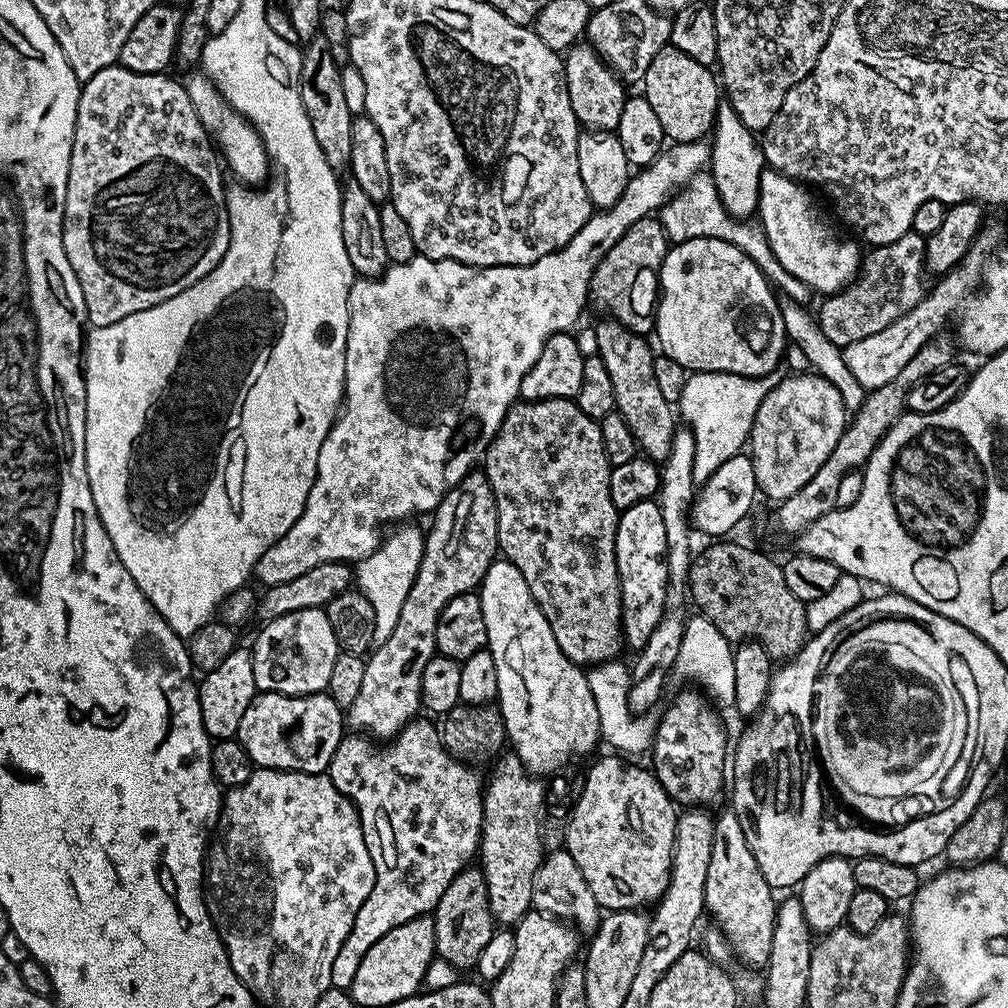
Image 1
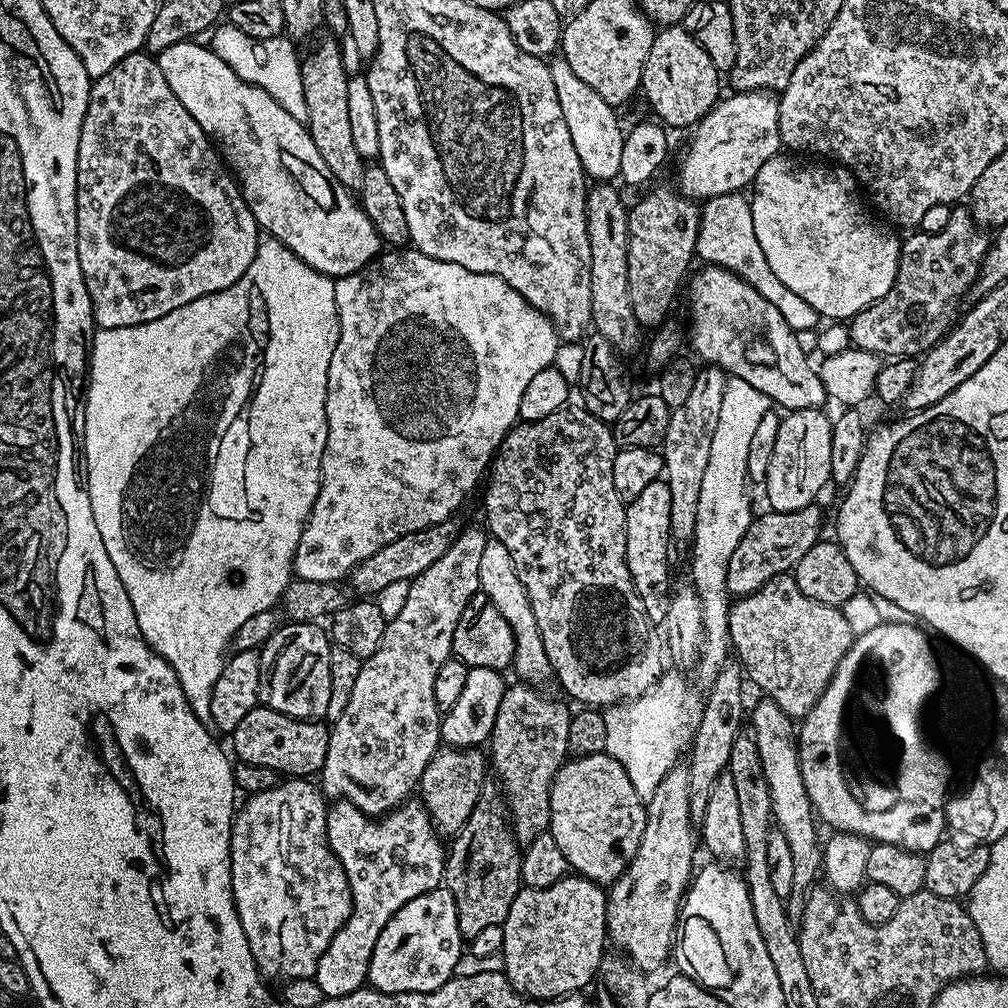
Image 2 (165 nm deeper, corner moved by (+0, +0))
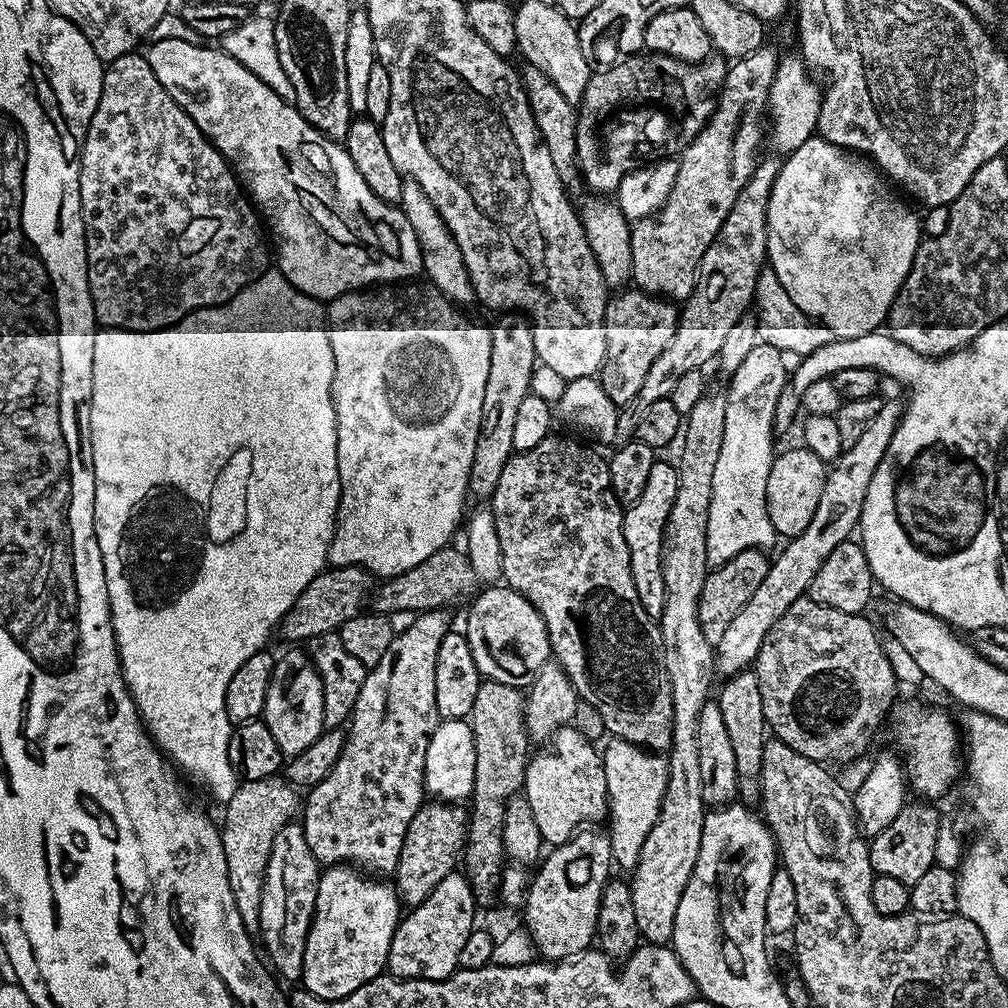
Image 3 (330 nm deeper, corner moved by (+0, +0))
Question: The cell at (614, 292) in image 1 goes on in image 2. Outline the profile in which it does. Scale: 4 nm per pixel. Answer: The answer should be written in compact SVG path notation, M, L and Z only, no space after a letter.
M675 187L656 188L653 192L648 192L636 205L631 205L628 208L628 273L630 274L630 306L634 306L634 318L638 318L641 329L656 330L660 328L665 321L669 319L668 311L672 308L672 303L676 300L676 291L681 291L682 285L685 283L686 277L689 275L688 267L691 266L692 260L696 256L696 239L698 238L700 211L693 201L689 200L687 196L680 195Z

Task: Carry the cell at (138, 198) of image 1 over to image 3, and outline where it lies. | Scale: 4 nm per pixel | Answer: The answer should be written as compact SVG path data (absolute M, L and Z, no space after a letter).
M135 51L119 56L117 60L111 61L104 70L104 85L102 86L102 94L98 98L98 106L94 110L94 118L90 118L90 126L88 132L84 135L84 143L80 149L80 212L84 216L84 237L87 246L87 280L90 286L90 294L92 295L92 305L95 310L96 320L109 328L121 328L123 324L136 324L136 320L152 320L152 324L157 324L160 328L168 328L171 324L178 323L179 320L189 316L192 312L196 312L200 308L212 308L215 304L225 304L234 294L238 294L241 290L256 279L261 272L265 271L267 262L270 260L270 252L260 245L260 228L262 232L262 224L258 219L258 212L250 203L249 197L242 191L242 185L236 179L236 173L232 171L223 154L215 148L215 146L206 139L198 130L198 126L190 119L182 110L182 106L178 106L178 102L174 102L174 98L170 98L170 94L166 94L166 90L162 86L162 82L158 82L158 78L154 78L154 70L150 70L150 62L147 55L137 54Z

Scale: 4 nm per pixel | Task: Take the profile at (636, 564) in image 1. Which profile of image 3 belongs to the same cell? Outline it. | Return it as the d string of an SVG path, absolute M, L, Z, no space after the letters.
M664 458L657 459L656 464L650 466L650 475L646 487L642 490L642 498L638 498L638 502L627 505L624 513L624 537L626 546L630 550L630 570L634 574L634 590L638 590L638 602L642 602L642 610L646 610L646 614L654 621L659 621L662 610L666 606L662 546L664 545L664 527L670 518L670 506L674 506L674 494L678 494L678 474L675 463L667 464Z

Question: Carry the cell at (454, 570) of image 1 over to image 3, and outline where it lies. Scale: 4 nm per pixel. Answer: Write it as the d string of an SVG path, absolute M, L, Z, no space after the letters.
M444 610L419 613L413 624L393 635L378 666L368 669L366 682L362 682L362 694L358 694L358 702L346 728L347 740L341 756L326 778L307 789L302 804L306 846L310 846L317 864L331 866L351 862L372 874L395 873L410 818L418 814L426 800L426 746L430 746L432 732L441 721L438 702L434 702L434 666L438 666L438 646L442 646L442 638L450 631L448 614Z

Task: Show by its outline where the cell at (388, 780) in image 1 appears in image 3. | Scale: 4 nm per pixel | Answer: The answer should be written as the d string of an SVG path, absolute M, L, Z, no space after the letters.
M344 862L325 867L321 871L316 885L316 914L312 918L312 925L308 927L304 951L303 991L323 1000L341 1000L385 971L390 942L402 919L402 901L391 883L383 884L380 880L383 879L369 878L363 871Z

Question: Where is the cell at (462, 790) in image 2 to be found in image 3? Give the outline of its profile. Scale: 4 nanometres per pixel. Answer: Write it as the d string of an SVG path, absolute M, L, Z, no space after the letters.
M425 802L421 804L418 814L410 818L410 826L402 842L402 854L394 873L394 887L405 905L420 904L432 893L434 886L438 886L438 882L446 878L446 874L457 871L470 819L469 813L460 808L463 807L452 802Z

